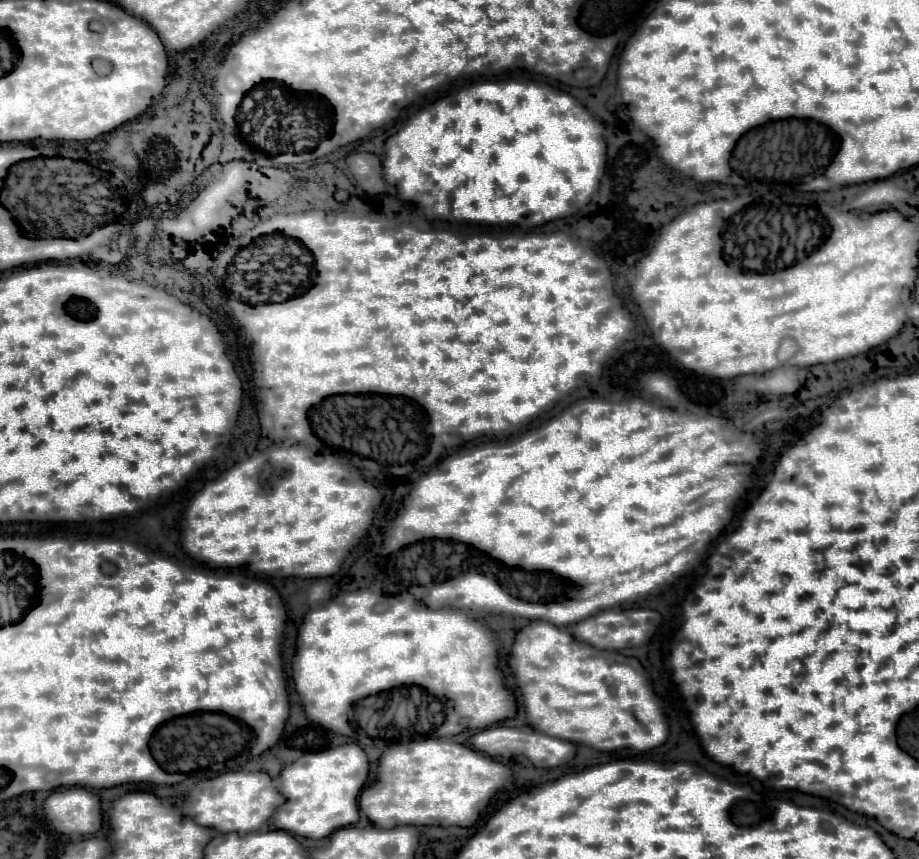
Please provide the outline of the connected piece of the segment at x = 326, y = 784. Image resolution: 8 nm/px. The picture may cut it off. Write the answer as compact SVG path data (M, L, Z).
M350 742L324 752L310 752L288 764L280 774L280 790L288 798L274 814L274 824L280 830L302 838L326 838L338 828L346 828L360 820L358 796L368 784L370 762L366 752Z

